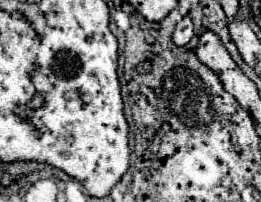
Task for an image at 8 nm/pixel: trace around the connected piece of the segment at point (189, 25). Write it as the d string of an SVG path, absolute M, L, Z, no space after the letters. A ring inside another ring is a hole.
M184 17L182 21L178 21L178 25L174 29L174 43L178 47L184 47L186 43L190 43L192 37L194 37L194 23L190 17Z

